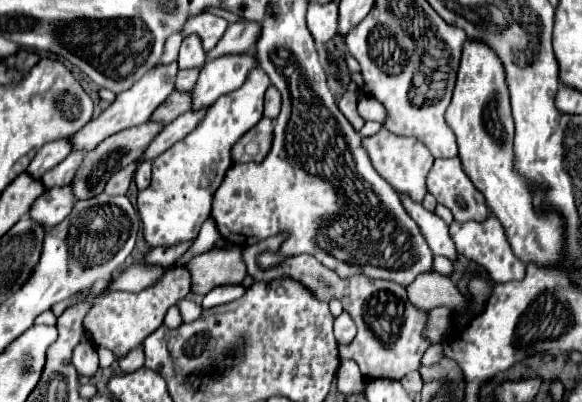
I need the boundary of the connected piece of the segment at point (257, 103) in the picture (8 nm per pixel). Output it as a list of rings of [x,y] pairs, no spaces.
[[[254,68],[238,90],[224,94],[208,108],[204,120],[186,138],[152,160],[152,182],[138,192],[138,214],[150,246],[172,246],[174,242],[194,240],[198,236],[202,222],[210,216],[214,192],[232,166],[230,148],[262,118],[262,100],[268,86],[270,78],[264,70]]]

